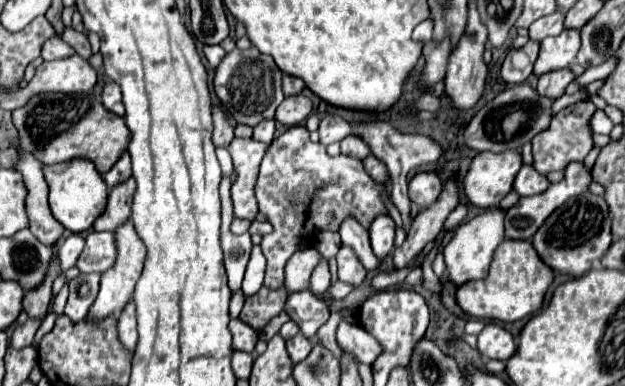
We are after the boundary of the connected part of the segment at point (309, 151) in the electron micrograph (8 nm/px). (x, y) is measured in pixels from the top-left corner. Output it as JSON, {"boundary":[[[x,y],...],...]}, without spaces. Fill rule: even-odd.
{"boundary":[[[303,124],[287,128],[267,148],[255,182],[259,212],[265,214],[267,222],[273,226],[273,234],[263,236],[261,240],[261,250],[267,258],[263,286],[283,288],[287,260],[291,254],[311,246],[317,232],[339,232],[341,222],[349,216],[369,228],[379,214],[389,214],[383,200],[385,192],[385,184],[377,184],[369,178],[361,160],[343,154],[331,158],[327,156],[325,146],[311,142],[309,130]]]}

